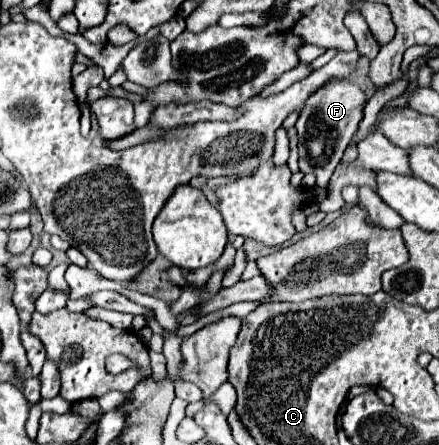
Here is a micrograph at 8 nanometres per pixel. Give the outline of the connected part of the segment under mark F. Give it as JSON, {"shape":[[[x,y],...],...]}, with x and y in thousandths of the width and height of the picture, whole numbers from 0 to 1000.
{"shape":[[[756,175],[752,184],[743,184],[743,193],[724,198],[697,225],[683,252],[683,265],[674,274],[674,292],[683,306],[679,315],[683,382],[692,391],[702,387],[720,391],[720,413],[729,422],[747,422],[761,378],[779,360],[784,337],[793,333],[802,306],[815,297],[829,238],[834,238],[829,202],[815,189],[802,189],[793,180],[770,180],[770,175]]]}

